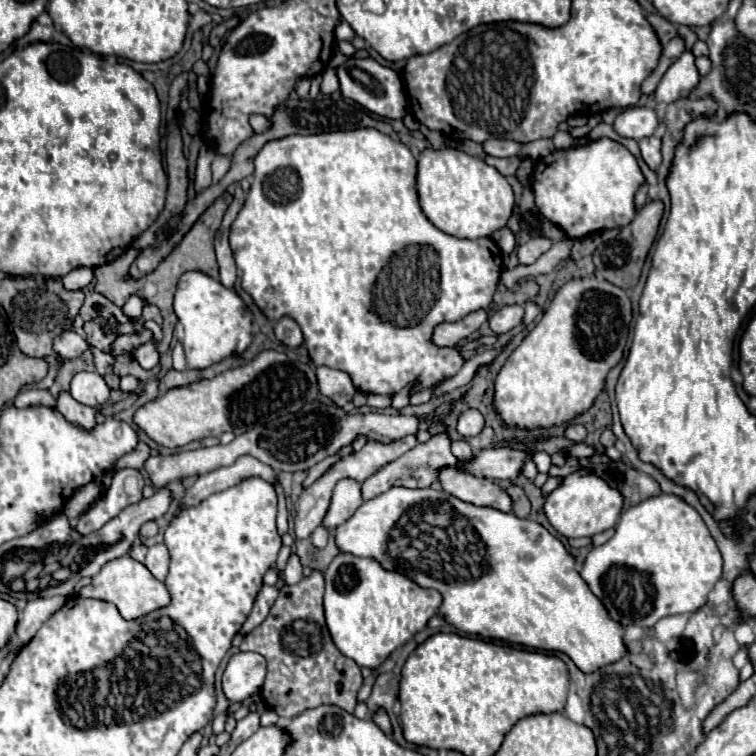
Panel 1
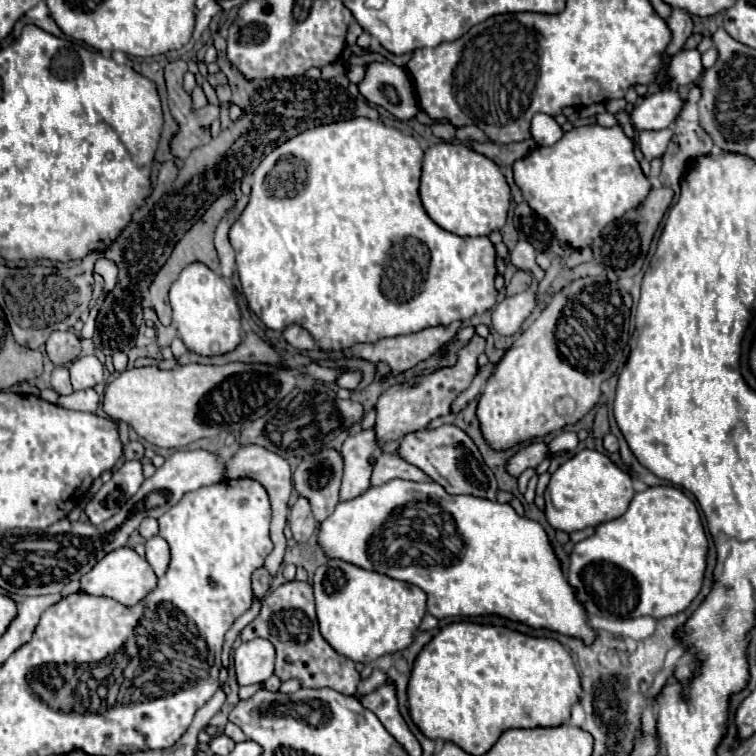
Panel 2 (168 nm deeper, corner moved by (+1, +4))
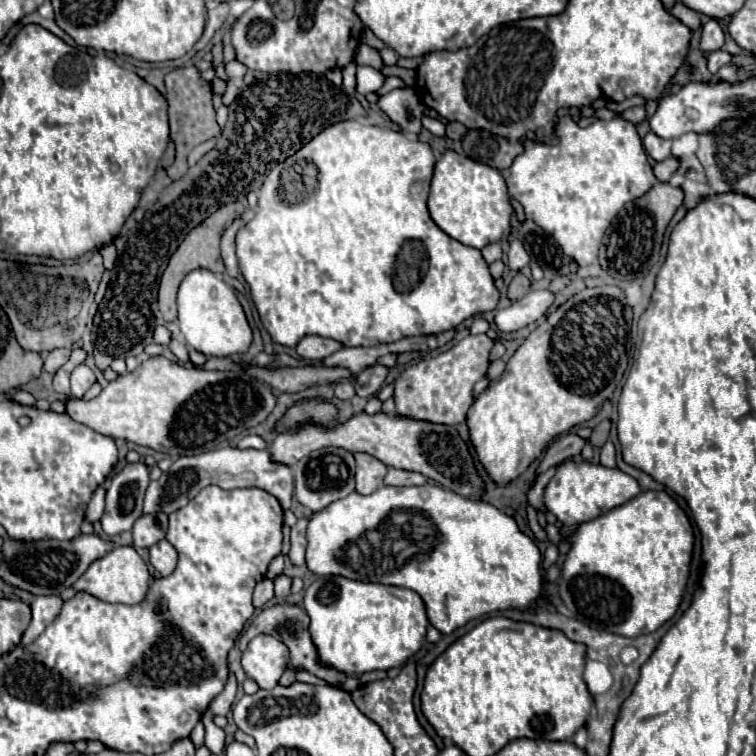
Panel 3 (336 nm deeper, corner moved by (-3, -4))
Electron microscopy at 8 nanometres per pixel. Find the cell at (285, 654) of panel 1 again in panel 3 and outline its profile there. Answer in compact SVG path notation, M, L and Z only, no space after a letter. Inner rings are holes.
M283 602L283 604L275 604L275 606L269 606L265 610L261 610L255 620L251 622L251 626L243 632L241 640L239 640L239 648L245 650L249 640L259 636L259 634L269 634L273 638L277 638L279 642L283 642L287 648L289 648L289 668L291 670L307 670L309 674L321 678L323 682L327 682L329 686L335 686L335 688L341 688L345 692L353 692L361 686L361 682L337 668L331 668L331 666L325 666L321 664L319 660L319 652L311 640L311 632L309 632L309 616L305 612L303 606L297 606L297 604L289 604L289 602Z

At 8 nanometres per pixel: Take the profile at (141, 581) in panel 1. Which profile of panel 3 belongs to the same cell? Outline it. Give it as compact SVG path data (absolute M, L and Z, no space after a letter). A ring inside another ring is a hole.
M117 546L113 552L109 552L107 556L103 556L101 560L93 562L89 566L89 570L81 576L81 580L77 580L77 584L73 584L75 590L79 592L87 592L103 602L119 602L119 604L141 604L147 590L149 590L149 570L147 564L143 562L143 558L135 552L133 546Z

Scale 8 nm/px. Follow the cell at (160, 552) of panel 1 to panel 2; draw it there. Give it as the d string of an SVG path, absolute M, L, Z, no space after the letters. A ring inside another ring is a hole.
M153 536L145 544L147 548L147 562L151 564L153 572L157 576L163 576L167 566L169 566L169 546L161 536Z

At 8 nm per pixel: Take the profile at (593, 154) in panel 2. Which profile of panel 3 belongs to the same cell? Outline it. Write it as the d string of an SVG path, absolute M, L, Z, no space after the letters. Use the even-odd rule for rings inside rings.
M561 118L555 128L555 136L549 144L525 140L525 152L517 156L511 168L503 170L501 174L507 182L509 196L523 206L525 216L539 224L545 232L549 232L563 248L563 252L571 256L579 266L589 266L597 260L601 238L609 228L611 220L617 216L617 212L627 202L645 196L649 188L657 182L643 150L641 138L637 134L637 128L623 118L613 118L609 122L597 120L587 128L579 128L571 118Z

